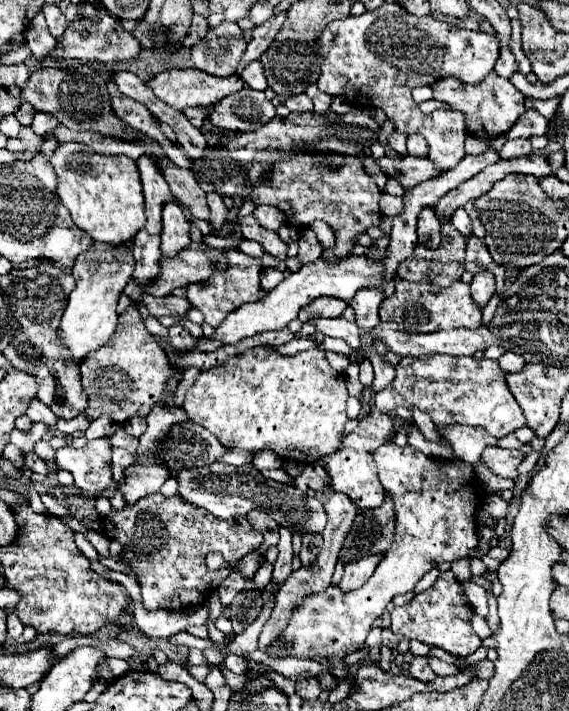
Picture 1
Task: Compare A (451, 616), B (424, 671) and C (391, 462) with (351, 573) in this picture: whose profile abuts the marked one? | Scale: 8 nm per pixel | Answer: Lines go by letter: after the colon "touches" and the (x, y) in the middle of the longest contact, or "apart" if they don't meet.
A: apart
B: apart
C: touches (365, 581)

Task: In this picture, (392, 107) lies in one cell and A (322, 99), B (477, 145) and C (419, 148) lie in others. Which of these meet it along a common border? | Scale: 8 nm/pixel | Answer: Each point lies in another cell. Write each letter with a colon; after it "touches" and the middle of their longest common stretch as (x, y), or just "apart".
A: touches (323, 91)
B: touches (464, 145)
C: touches (425, 140)

